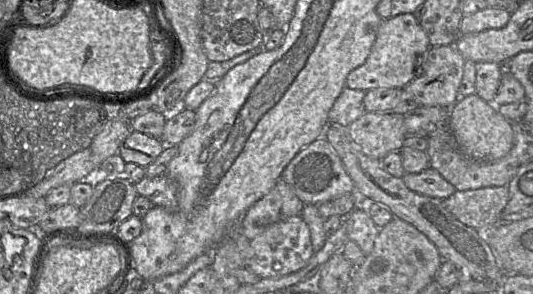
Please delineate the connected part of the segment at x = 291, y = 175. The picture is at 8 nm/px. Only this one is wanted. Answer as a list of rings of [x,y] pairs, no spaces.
[[[320,137],[301,149],[281,177],[305,205],[319,205],[341,195],[356,192],[354,182],[329,142]]]

